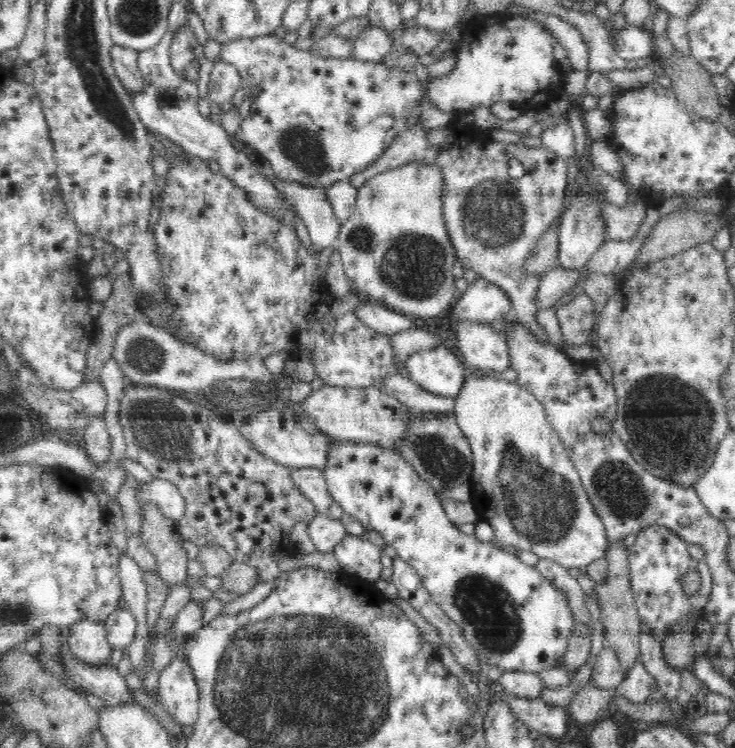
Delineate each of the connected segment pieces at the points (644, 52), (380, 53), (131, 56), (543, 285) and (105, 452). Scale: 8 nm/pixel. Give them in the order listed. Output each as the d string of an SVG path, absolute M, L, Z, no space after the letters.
M626 25L612 41L616 55L626 61L653 57L656 49L649 28Z
M366 27L353 42L352 58L360 61L381 62L393 50L393 39L383 27Z
M115 45L111 49L112 65L122 86L129 92L140 92L144 88L142 74L138 67L139 54L136 51Z
M556 265L554 269L545 272L540 279L538 292L534 298L534 305L539 309L551 308L556 302L567 295L582 278L579 269L566 270Z
M92 418L90 424L84 428L81 438L91 462L104 466L110 458L111 436L103 419Z

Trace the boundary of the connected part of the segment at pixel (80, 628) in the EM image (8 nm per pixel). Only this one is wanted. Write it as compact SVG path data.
M84 618L68 629L67 649L76 661L92 667L111 664L113 649L107 639L105 623Z

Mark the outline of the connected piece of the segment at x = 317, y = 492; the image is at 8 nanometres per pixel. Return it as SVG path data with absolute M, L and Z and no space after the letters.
M294 468L291 479L298 490L310 499L315 506L316 513L330 519L341 520L344 516L343 508L330 496L326 477L319 468Z

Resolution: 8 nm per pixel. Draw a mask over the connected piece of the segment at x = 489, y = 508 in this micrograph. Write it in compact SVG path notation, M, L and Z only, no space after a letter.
M465 362L464 366L466 366L466 379L462 382L460 394L454 398L454 415L460 430L464 433L466 439L468 439L472 449L471 500L469 502L475 506L478 517L493 527L495 533L494 543L510 549L531 551L538 555L540 559L548 559L567 569L586 567L592 564L592 562L605 558L610 546L608 535L606 535L606 528L603 526L602 519L597 516L583 487L580 475L574 463L570 460L567 450L564 448L559 436L550 426L544 407L537 401L537 398L528 388L523 387L518 382L507 382L504 379L498 380L492 376L485 376L483 371L476 370L473 366L469 366Z

